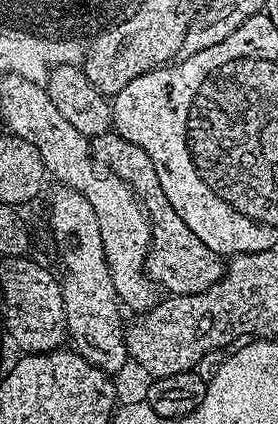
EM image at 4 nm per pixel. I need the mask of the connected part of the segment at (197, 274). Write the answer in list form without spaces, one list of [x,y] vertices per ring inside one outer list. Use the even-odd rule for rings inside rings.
[[[110,131],[92,138],[91,156],[98,165],[110,169],[119,175],[119,179],[127,182],[141,202],[153,230],[153,242],[149,245],[145,271],[158,287],[166,294],[182,297],[207,291],[207,287],[219,283],[226,266],[222,254],[211,251],[211,247],[207,247],[207,243],[203,243],[203,239],[199,239],[199,235],[195,235],[195,231],[191,231],[191,227],[179,219],[179,211],[171,207],[171,202],[159,184],[155,163],[151,163],[143,147],[135,147],[135,143],[123,139],[116,131]]]

